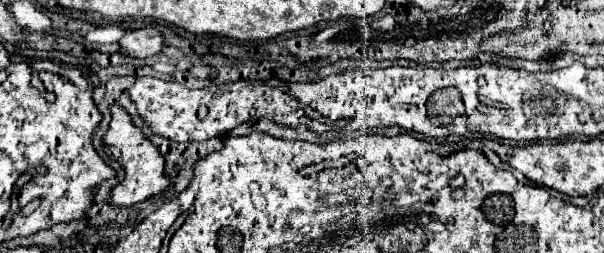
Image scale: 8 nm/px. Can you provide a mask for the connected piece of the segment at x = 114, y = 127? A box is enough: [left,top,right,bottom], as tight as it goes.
[103,106,169,208]

